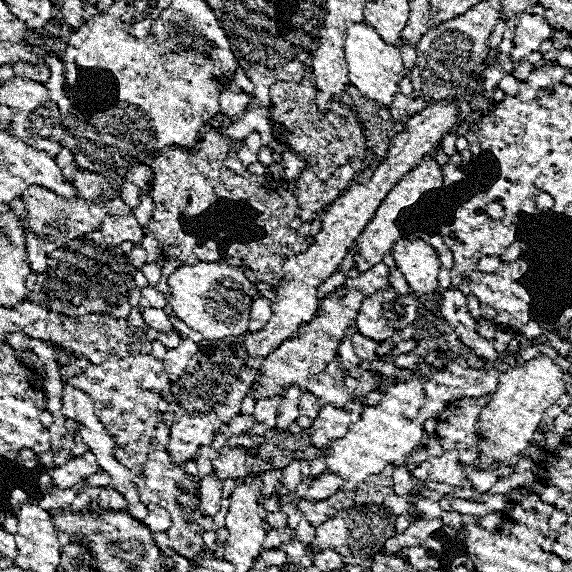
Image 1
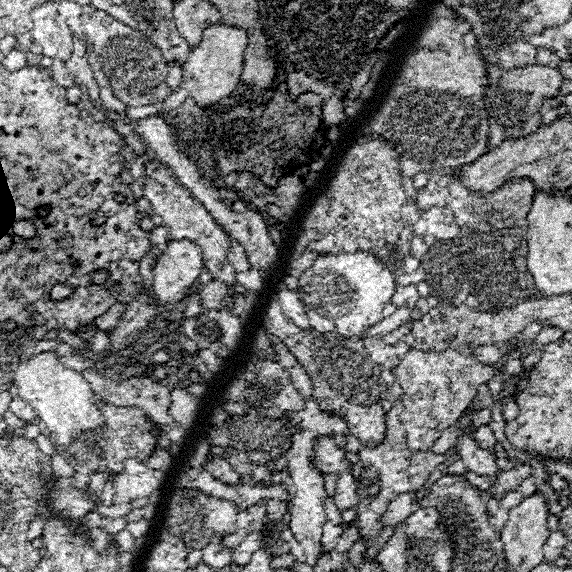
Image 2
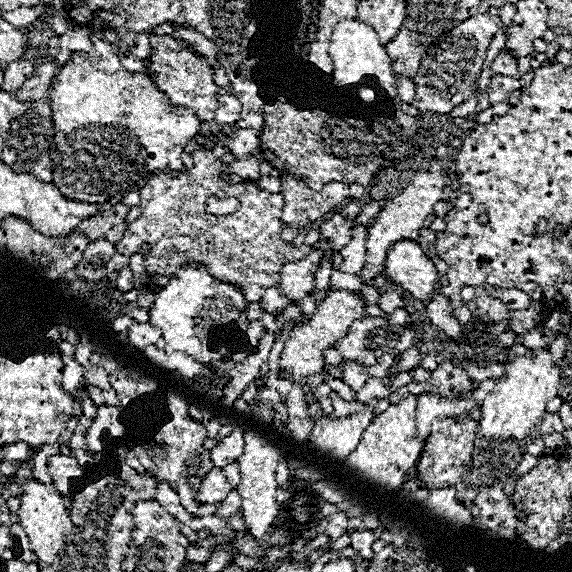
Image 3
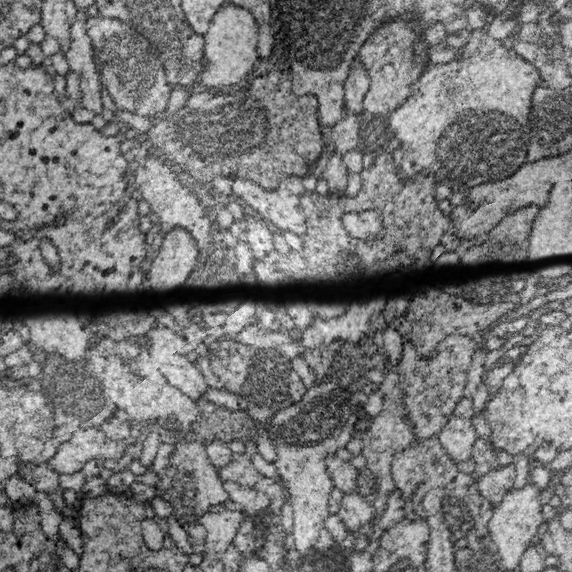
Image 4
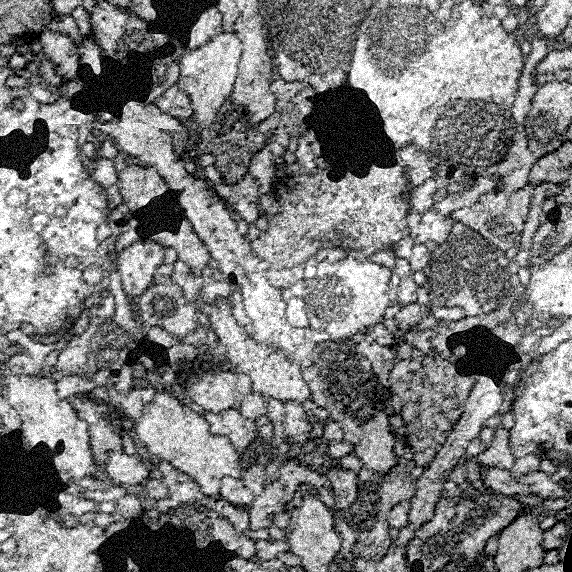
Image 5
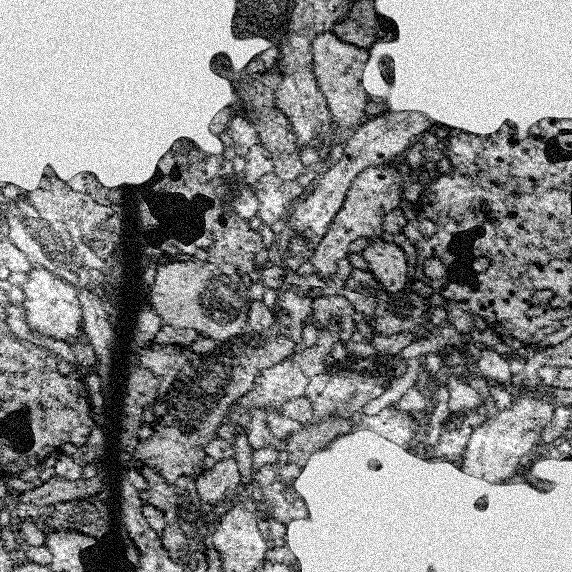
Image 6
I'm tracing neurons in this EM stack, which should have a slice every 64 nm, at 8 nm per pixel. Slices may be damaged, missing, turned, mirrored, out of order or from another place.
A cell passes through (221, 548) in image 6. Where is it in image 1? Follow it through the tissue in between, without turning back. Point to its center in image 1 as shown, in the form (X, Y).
(245, 529)

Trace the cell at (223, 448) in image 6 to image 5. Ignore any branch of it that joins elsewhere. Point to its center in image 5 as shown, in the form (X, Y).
(336, 450)

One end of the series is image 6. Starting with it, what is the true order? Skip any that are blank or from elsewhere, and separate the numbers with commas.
6, 5, 1, 2, 3, 4

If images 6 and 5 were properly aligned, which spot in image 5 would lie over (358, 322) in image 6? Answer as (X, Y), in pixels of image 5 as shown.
(201, 319)

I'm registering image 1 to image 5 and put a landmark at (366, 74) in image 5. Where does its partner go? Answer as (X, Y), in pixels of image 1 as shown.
(219, 73)

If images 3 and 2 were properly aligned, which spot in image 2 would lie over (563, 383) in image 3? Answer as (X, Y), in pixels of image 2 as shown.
(9, 370)

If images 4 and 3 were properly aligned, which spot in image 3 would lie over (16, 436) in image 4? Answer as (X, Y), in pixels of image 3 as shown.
(551, 513)

